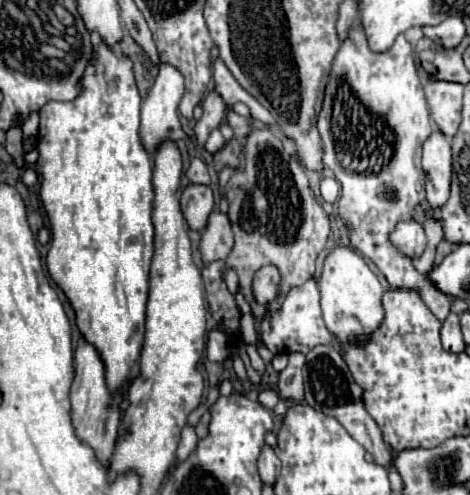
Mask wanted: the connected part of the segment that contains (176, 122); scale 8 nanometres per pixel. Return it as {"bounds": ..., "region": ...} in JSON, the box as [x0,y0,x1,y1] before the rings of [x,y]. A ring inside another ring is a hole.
{"bounds":[142,63,188,153],"region":[[[160,63],[160,73],[154,81],[154,87],[150,89],[146,101],[142,103],[142,143],[144,147],[152,153],[158,143],[166,139],[186,139],[188,135],[182,131],[180,119],[178,119],[178,103],[184,95],[184,77],[182,73],[170,65],[170,63]]]}

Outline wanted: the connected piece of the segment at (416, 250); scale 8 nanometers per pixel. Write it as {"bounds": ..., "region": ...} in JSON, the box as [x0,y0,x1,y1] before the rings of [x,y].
{"bounds":[392,221,426,257],"region":[[[416,221],[400,223],[392,233],[392,243],[408,257],[420,257],[426,249],[426,235],[422,235],[422,225]]]}

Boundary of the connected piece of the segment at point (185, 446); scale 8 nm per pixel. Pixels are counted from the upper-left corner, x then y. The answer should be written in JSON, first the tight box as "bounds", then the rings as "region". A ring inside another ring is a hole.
{"bounds":[178,425,198,461],"region":[[[186,425],[184,431],[182,431],[180,445],[178,445],[178,461],[184,461],[184,459],[190,455],[190,451],[194,451],[196,445],[198,445],[196,433],[194,433],[194,429],[192,429],[190,425]]]}

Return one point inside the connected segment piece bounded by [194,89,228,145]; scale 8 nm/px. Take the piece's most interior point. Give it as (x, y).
(215, 107)

